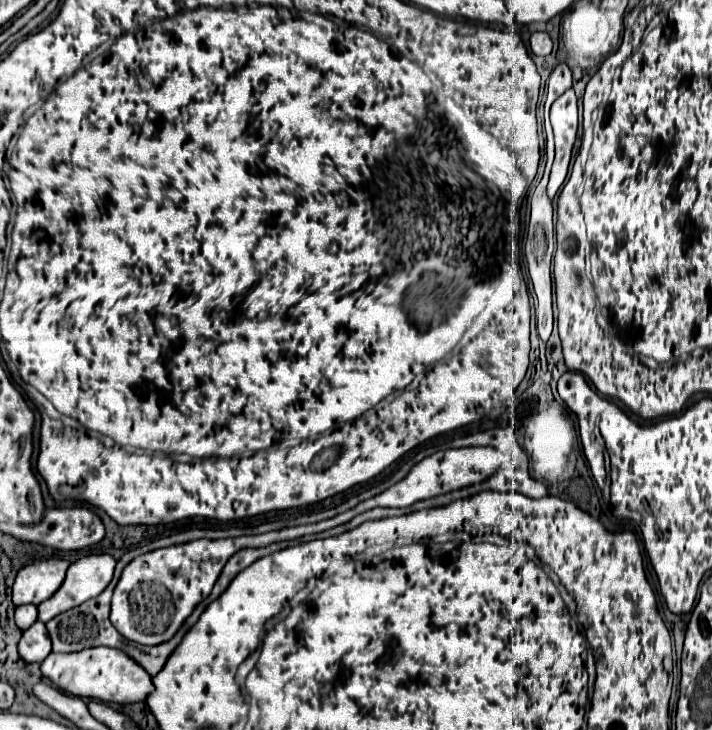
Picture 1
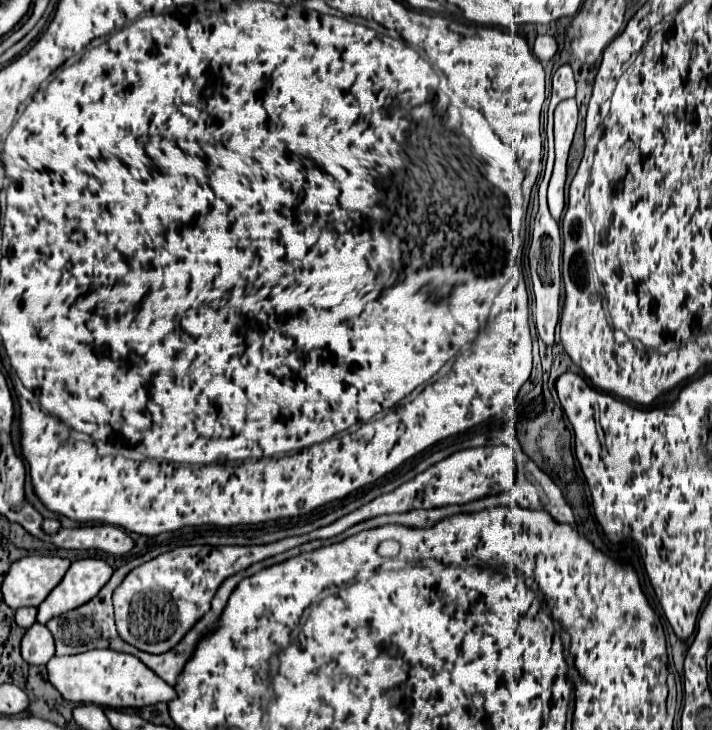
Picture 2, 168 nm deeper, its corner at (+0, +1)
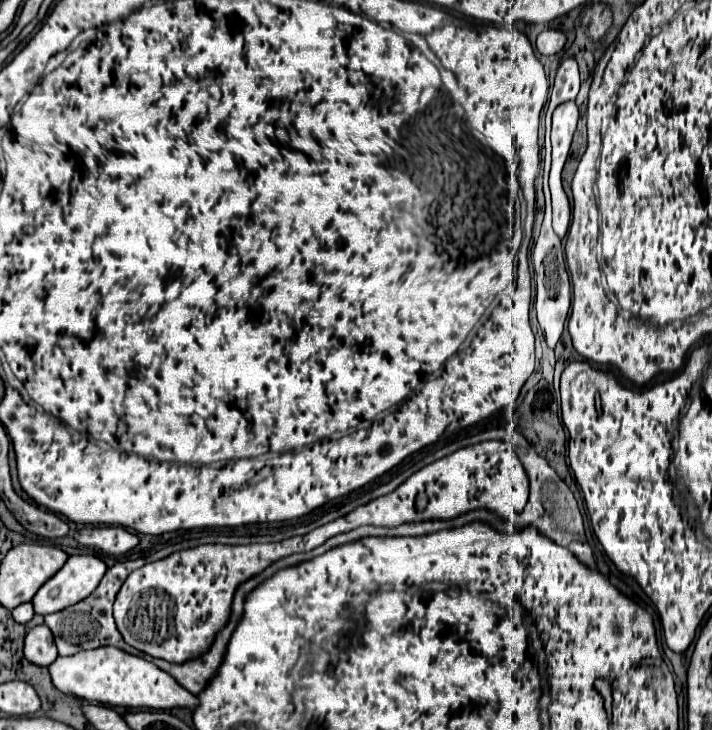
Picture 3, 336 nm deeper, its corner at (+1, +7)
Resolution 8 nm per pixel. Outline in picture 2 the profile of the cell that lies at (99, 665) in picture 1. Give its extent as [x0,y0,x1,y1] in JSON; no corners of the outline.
[48,650,176,708]

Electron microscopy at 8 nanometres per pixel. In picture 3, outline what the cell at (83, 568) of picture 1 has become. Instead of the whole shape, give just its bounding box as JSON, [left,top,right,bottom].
[31,554,107,614]

